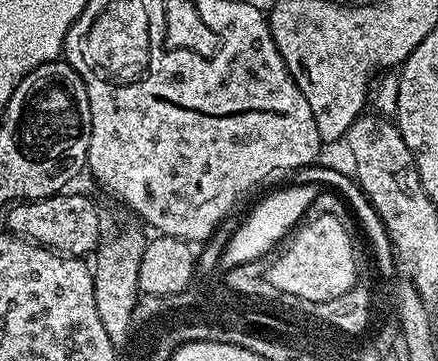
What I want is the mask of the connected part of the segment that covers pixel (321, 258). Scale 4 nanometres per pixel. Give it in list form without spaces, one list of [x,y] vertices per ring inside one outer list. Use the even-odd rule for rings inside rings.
[[[329,217],[308,218],[286,240],[283,252],[265,271],[265,276],[282,293],[293,294],[305,301],[325,302],[337,298],[356,286],[355,247],[351,244],[352,232],[345,225],[334,223]]]

